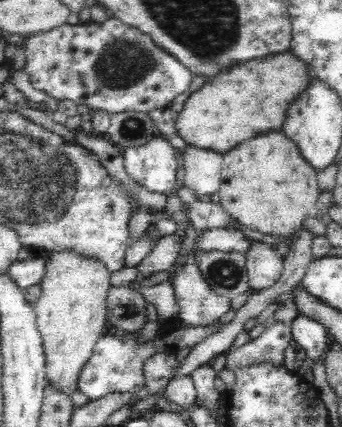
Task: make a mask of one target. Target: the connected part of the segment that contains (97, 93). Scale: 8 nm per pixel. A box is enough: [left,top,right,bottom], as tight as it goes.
[23,16,194,114]

